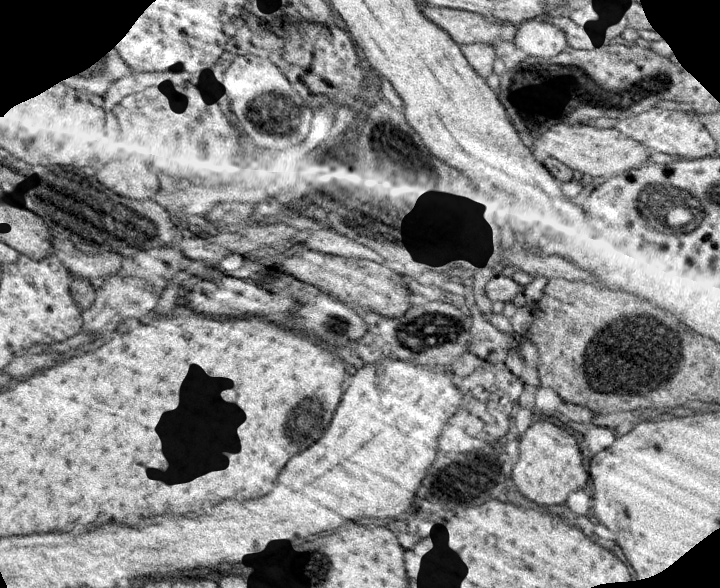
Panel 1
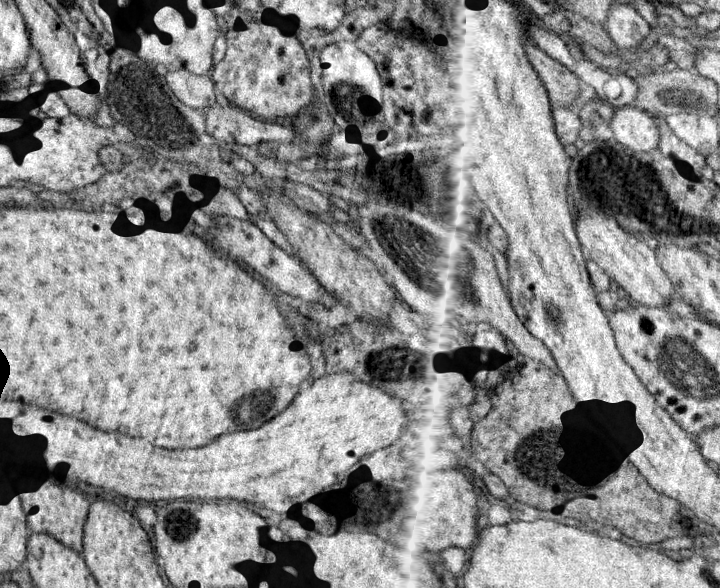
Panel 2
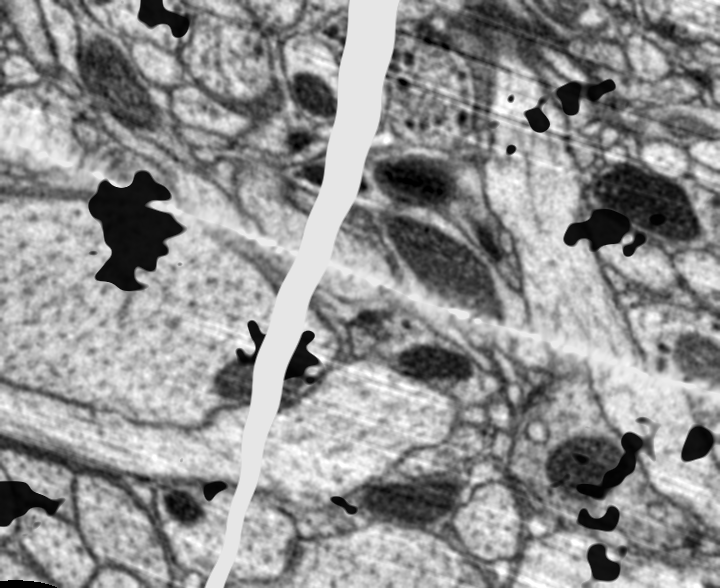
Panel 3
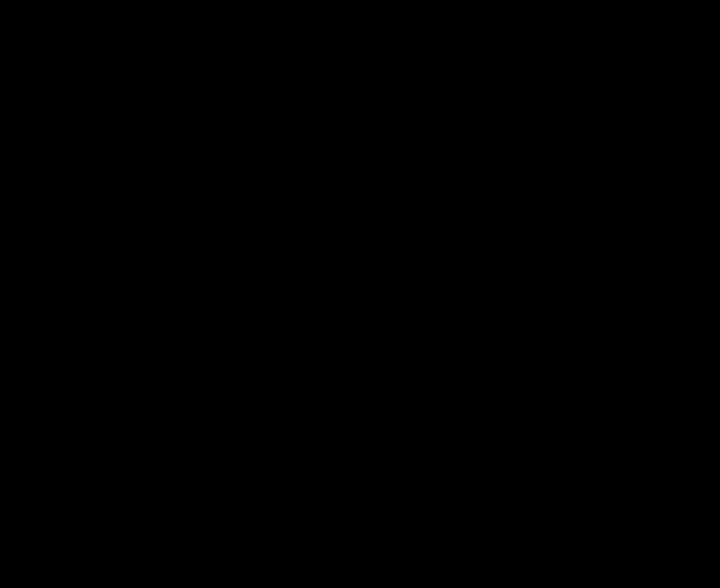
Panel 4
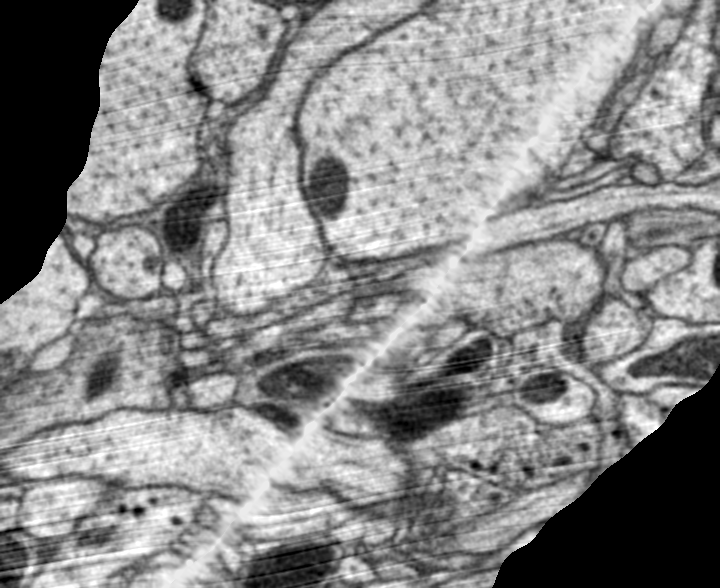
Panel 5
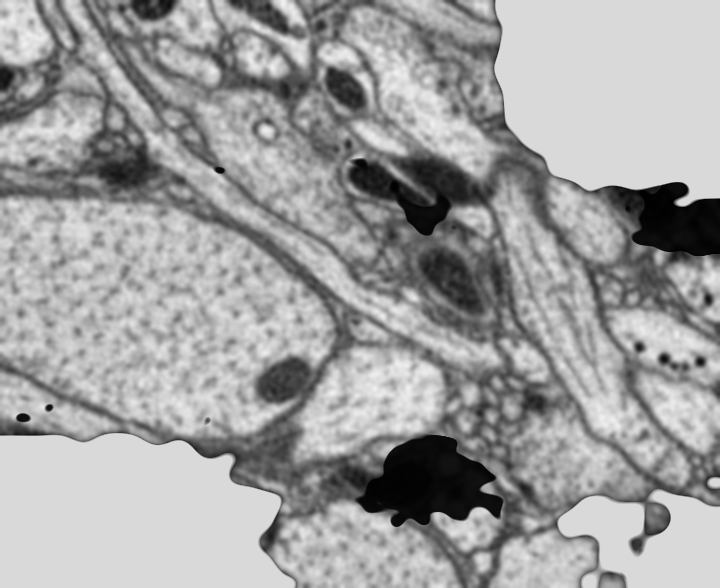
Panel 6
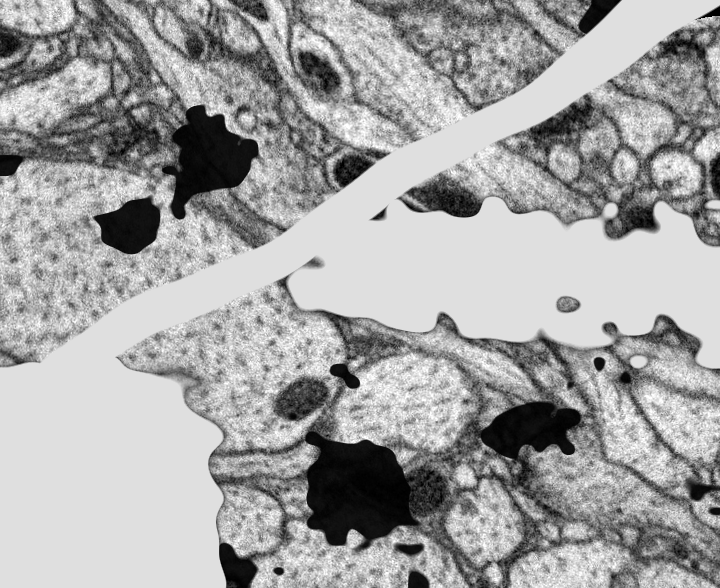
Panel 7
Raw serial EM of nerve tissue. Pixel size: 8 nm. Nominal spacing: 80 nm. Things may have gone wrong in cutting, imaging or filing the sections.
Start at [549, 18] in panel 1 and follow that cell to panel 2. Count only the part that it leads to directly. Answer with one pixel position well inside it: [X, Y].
[671, 146]

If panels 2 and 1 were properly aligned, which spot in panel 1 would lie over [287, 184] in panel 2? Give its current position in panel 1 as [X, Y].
[260, 232]

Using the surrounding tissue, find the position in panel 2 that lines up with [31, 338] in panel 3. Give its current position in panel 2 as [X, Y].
[72, 359]

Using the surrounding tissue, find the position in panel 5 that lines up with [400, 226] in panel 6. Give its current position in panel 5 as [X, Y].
[406, 356]

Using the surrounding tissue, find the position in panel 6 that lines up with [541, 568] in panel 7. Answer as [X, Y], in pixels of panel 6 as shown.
[533, 553]

